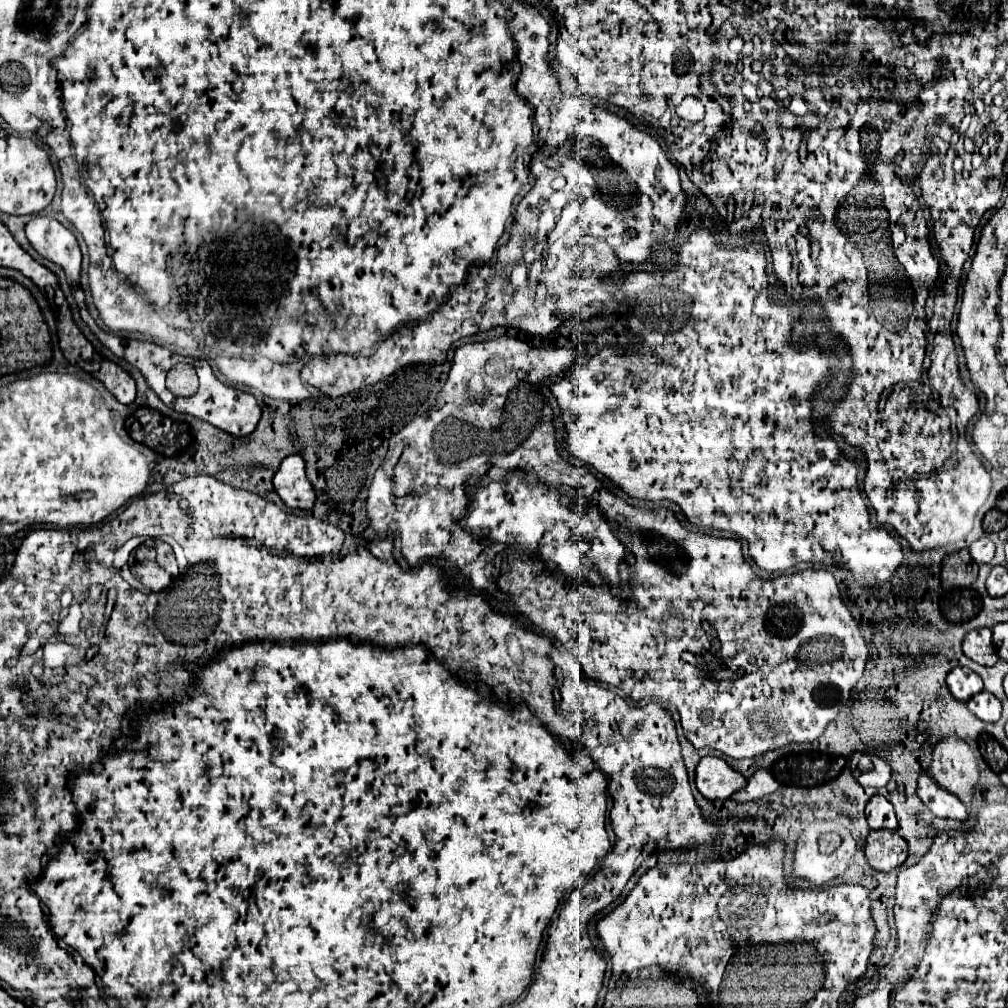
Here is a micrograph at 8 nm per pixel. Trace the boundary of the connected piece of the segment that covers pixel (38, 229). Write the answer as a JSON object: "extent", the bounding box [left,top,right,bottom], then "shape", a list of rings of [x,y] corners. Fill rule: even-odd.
{"extent":[26,217,82,285],"shape":[[[34,217],[26,225],[26,237],[40,255],[62,265],[70,285],[78,283],[82,253],[76,237],[62,223],[50,217]]]}

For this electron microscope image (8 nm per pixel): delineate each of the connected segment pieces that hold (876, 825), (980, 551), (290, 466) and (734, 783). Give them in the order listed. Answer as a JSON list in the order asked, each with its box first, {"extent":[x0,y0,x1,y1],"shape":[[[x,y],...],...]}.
[{"extent":[866,795,896,829],"shape":[[[874,795],[866,805],[866,819],[872,829],[896,829],[896,817],[892,817],[890,811],[886,811],[890,805],[882,795]]]},{"extent":[970,537,994,565],"shape":[[[982,537],[978,541],[974,541],[970,547],[970,555],[972,559],[980,565],[980,563],[988,563],[994,557],[994,543],[988,537]]]},{"extent":[274,455,316,509],"shape":[[[290,455],[282,461],[274,475],[274,489],[290,509],[312,509],[316,501],[316,493],[306,479],[304,459],[300,455]]]},{"extent":[696,757,746,801],"shape":[[[704,757],[696,767],[696,787],[710,801],[730,799],[744,783],[746,779],[718,757]]]}]

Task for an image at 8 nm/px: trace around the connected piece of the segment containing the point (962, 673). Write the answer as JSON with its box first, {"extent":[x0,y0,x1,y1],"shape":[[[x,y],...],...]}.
{"extent":[946,667,984,701],"shape":[[[956,667],[948,673],[946,677],[946,683],[948,683],[948,689],[950,693],[954,695],[954,699],[958,701],[968,701],[972,699],[972,695],[980,693],[984,687],[982,687],[982,679],[970,671],[968,667]]]}

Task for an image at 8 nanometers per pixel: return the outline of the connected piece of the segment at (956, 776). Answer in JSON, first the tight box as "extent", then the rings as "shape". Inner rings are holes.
{"extent":[926,737,980,805],"shape":[[[944,737],[932,749],[932,761],[926,773],[964,805],[974,801],[980,771],[968,743],[960,737]]]}

